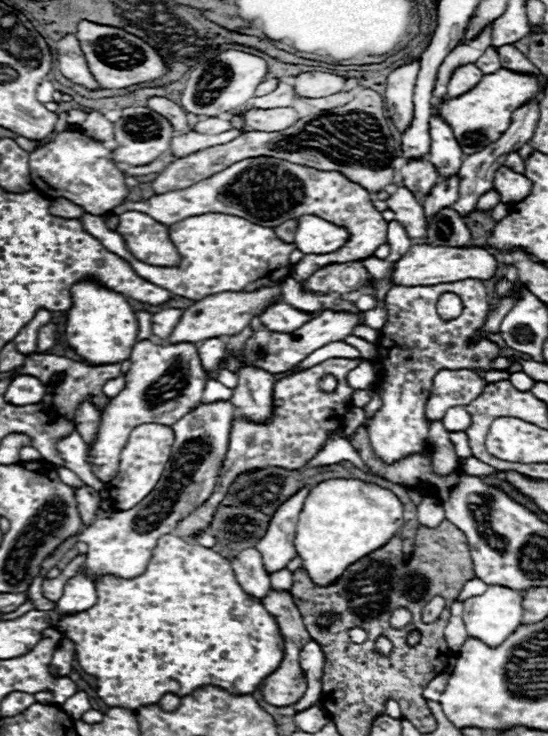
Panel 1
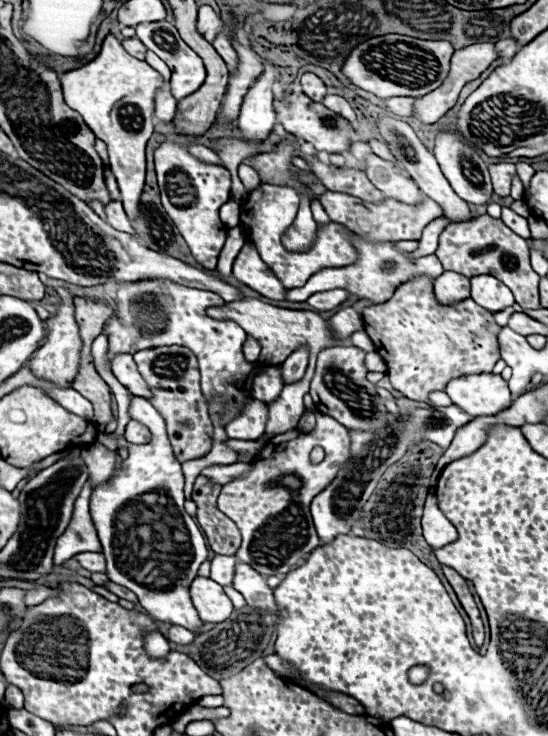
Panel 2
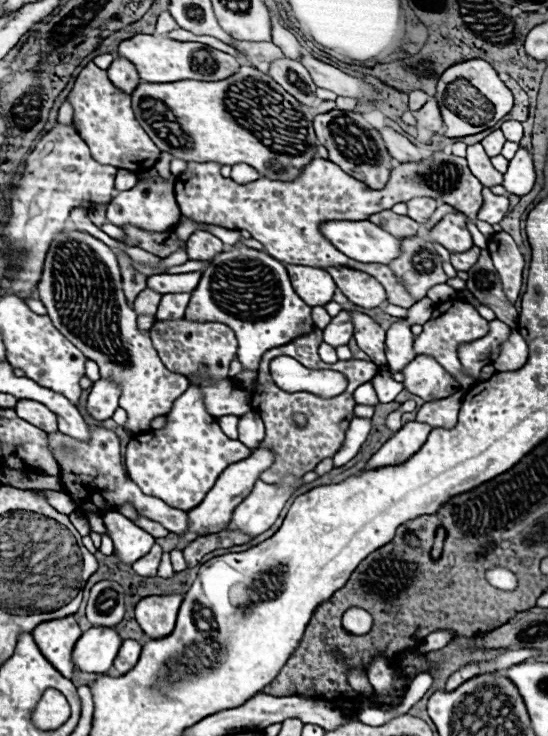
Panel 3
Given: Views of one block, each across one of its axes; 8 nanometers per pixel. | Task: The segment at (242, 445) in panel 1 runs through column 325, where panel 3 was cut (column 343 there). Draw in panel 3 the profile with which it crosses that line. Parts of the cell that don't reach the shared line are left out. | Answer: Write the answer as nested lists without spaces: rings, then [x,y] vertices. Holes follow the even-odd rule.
[[[314,328],[312,332],[304,334],[304,336],[298,336],[296,340],[280,346],[280,348],[272,348],[268,352],[264,352],[262,360],[260,360],[260,370],[258,370],[258,388],[252,392],[252,404],[254,404],[254,410],[262,416],[264,420],[264,426],[266,426],[266,438],[260,442],[260,446],[268,446],[276,452],[276,460],[274,464],[260,476],[260,480],[268,482],[268,484],[276,484],[280,482],[284,476],[292,474],[296,478],[304,476],[306,472],[312,472],[324,458],[332,458],[340,446],[344,444],[346,440],[346,430],[350,426],[350,420],[354,418],[354,390],[364,384],[364,382],[370,382],[372,376],[378,374],[378,368],[376,364],[368,362],[368,360],[338,360],[336,364],[324,364],[320,358],[318,358],[318,346],[322,342],[322,330],[320,328]],[[276,356],[292,356],[296,360],[300,360],[304,366],[308,368],[332,368],[340,374],[346,376],[348,380],[348,388],[340,394],[340,396],[332,396],[332,398],[322,398],[322,396],[316,396],[316,394],[310,394],[310,392],[284,392],[280,390],[272,378],[270,378],[270,370],[268,370],[268,364],[272,358]],[[296,414],[304,414],[306,416],[306,426],[296,426],[294,424],[294,416]]]

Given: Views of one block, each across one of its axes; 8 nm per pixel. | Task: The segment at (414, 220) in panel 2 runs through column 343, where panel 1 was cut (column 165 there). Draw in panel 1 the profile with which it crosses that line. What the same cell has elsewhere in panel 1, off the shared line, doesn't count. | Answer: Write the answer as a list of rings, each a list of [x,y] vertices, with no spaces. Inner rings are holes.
[[[270,156],[240,160],[228,166],[226,170],[218,172],[216,176],[210,176],[208,180],[202,180],[190,188],[158,194],[142,202],[124,202],[116,206],[112,212],[120,214],[128,210],[144,212],[156,222],[162,222],[166,226],[172,226],[174,222],[180,222],[186,216],[200,216],[214,212],[214,214],[240,216],[260,226],[276,226],[282,224],[284,220],[292,220],[304,214],[316,214],[332,224],[348,228],[350,234],[348,244],[328,254],[304,255],[298,264],[290,268],[290,274],[298,282],[306,282],[316,270],[328,264],[342,264],[372,256],[374,250],[386,242],[386,230],[388,230],[388,222],[382,218],[382,212],[378,212],[372,206],[370,192],[360,184],[348,180],[342,172],[324,172]]]

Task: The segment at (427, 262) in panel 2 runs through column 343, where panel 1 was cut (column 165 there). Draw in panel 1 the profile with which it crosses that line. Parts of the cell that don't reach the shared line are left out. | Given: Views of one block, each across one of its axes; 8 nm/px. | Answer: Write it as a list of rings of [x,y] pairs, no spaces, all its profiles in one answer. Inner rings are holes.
[[[86,214],[84,218],[84,228],[88,232],[92,232],[92,236],[96,236],[104,248],[108,248],[110,252],[116,252],[120,258],[128,260],[132,264],[132,268],[136,270],[136,274],[140,274],[140,278],[144,280],[150,280],[152,284],[160,286],[160,288],[166,288],[168,292],[172,292],[174,296],[184,296],[184,298],[190,298],[190,300],[200,300],[200,298],[206,298],[210,294],[218,294],[218,292],[252,292],[252,282],[264,278],[264,280],[270,280],[270,282],[280,282],[284,276],[290,274],[290,262],[288,262],[288,256],[290,252],[296,248],[296,244],[284,244],[272,228],[264,228],[264,226],[258,226],[250,220],[244,220],[240,216],[228,216],[228,214],[202,214],[202,216],[190,216],[182,222],[176,222],[170,226],[170,238],[174,242],[174,246],[178,248],[180,252],[180,266],[176,268],[164,268],[164,266],[152,266],[152,264],[146,264],[146,262],[140,262],[136,258],[132,258],[130,250],[126,248],[124,244],[124,238],[110,230],[106,226],[106,218],[104,216],[94,216],[94,214]]]

